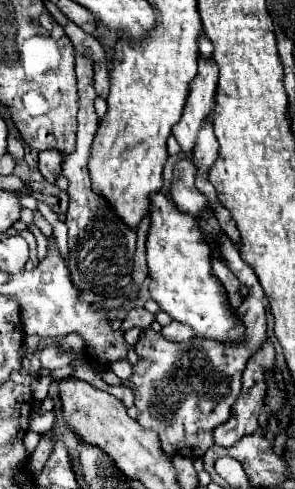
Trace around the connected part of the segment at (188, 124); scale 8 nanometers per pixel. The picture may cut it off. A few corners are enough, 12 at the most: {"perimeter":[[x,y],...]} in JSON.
{"perimeter":[[197,58],[187,106],[173,136],[191,156],[201,122],[213,112],[217,66]]}

